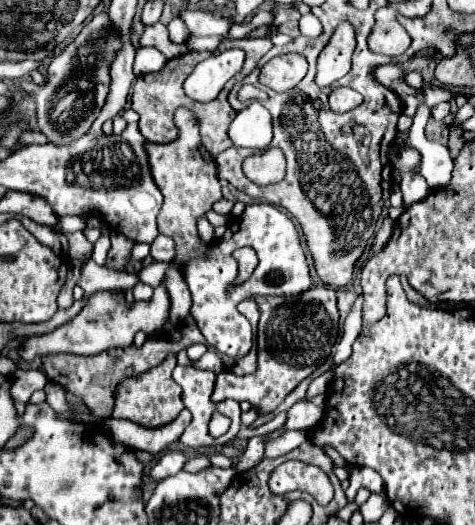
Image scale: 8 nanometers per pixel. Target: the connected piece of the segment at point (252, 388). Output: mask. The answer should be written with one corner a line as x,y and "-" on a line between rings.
312,285
308,291
290,297
256,297
260,307
258,323
258,367
250,375
232,378
225,371
216,375
212,401
250,401
258,415
268,415
280,401
308,375
312,375
330,355
338,337
336,293
328,285

